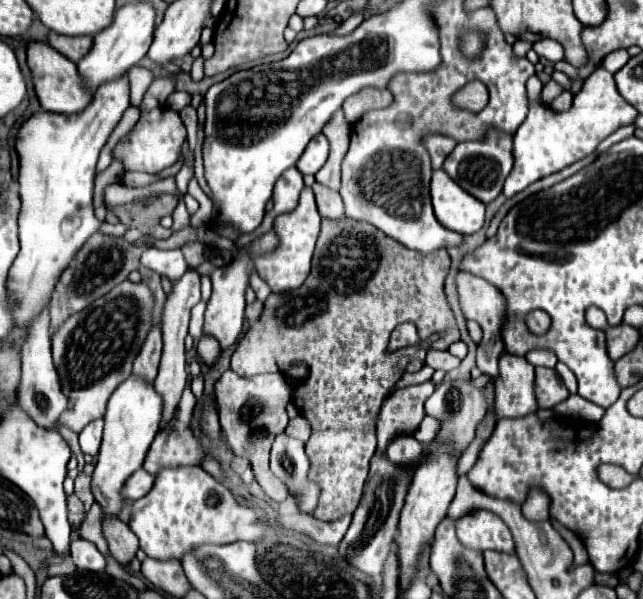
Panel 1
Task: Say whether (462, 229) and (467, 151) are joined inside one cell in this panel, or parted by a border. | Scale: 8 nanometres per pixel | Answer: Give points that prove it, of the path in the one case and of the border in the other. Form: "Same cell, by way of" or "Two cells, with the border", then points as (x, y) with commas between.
Two cells, with the border (442, 168), (467, 193), (470, 193), (473, 197), (486, 204)

